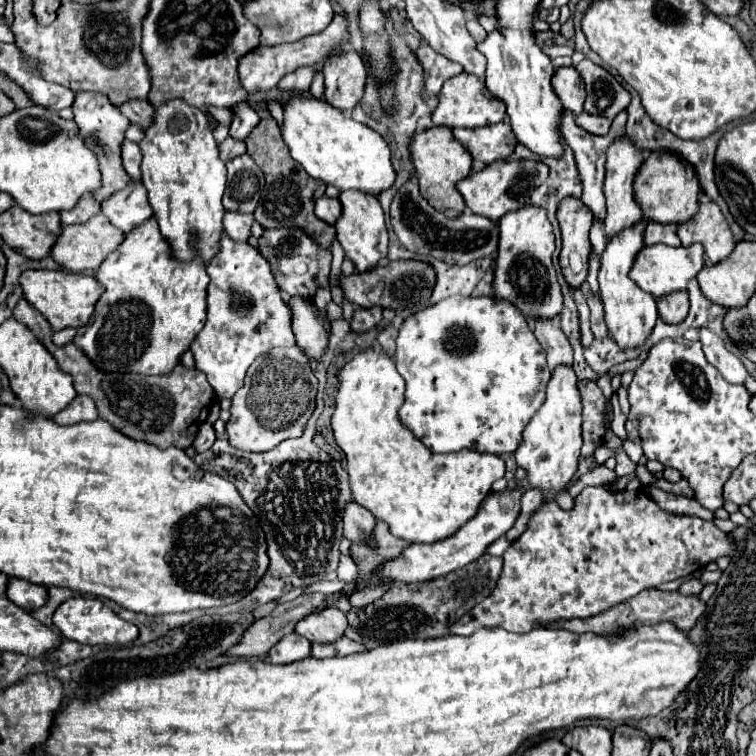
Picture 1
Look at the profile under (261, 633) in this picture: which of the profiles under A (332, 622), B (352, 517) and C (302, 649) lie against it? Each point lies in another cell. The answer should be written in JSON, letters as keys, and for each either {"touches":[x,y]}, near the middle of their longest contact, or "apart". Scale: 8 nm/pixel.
{"A":{"touches":[300,619]},"B":"apart","C":{"touches":[277,642]}}

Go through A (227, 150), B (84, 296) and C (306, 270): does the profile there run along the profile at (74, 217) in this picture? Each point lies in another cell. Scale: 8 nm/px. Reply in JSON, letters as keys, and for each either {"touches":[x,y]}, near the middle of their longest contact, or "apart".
{"A":"apart","B":"apart","C":"apart"}

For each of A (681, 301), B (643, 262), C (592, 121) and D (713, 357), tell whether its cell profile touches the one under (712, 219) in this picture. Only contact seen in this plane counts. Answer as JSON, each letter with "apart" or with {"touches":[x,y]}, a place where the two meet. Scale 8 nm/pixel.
{"A":"apart","B":{"touches":[702,248]},"C":"apart","D":"apart"}

